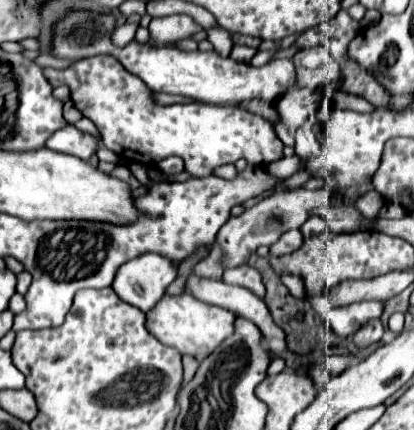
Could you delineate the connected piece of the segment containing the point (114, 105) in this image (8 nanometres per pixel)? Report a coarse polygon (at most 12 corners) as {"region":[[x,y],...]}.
{"region":[[113,55],[43,69],[107,149],[185,171],[283,157],[271,121],[159,105]]}

